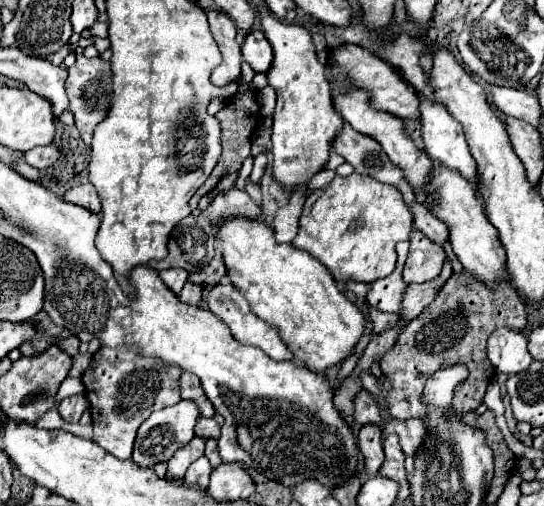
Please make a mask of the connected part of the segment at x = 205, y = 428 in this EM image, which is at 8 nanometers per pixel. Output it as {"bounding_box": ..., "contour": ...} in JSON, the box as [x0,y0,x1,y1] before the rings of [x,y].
{"bounding_box":[195,413,223,439],"contour":[[[215,413],[211,419],[199,417],[199,421],[197,421],[197,425],[195,425],[195,435],[217,439],[217,437],[219,437],[221,425],[223,425],[223,417],[221,417],[219,413]]]}

